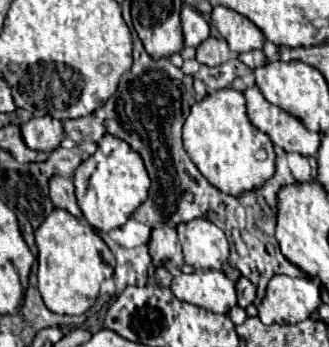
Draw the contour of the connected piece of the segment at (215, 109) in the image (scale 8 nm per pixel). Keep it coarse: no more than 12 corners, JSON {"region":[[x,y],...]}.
{"region":[[233,87],[191,107],[183,145],[229,195],[275,173],[273,143]]}

